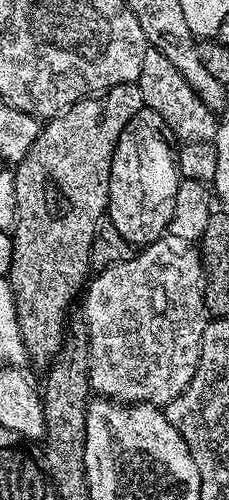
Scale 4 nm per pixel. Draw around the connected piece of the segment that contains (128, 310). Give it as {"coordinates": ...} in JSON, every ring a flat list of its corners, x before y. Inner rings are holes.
{"coordinates":[[169,238,156,240,153,244,144,245,130,260,122,264,113,264,110,268,100,269,88,281,83,292,85,300,85,321,83,327,89,335,89,386,98,397,115,400,126,404,156,404,164,406,171,403,179,394,183,394,185,387,191,382,195,370,199,366,201,357,201,339,205,327,211,319,205,311,205,266,201,263,201,253,196,247,182,246]]}

